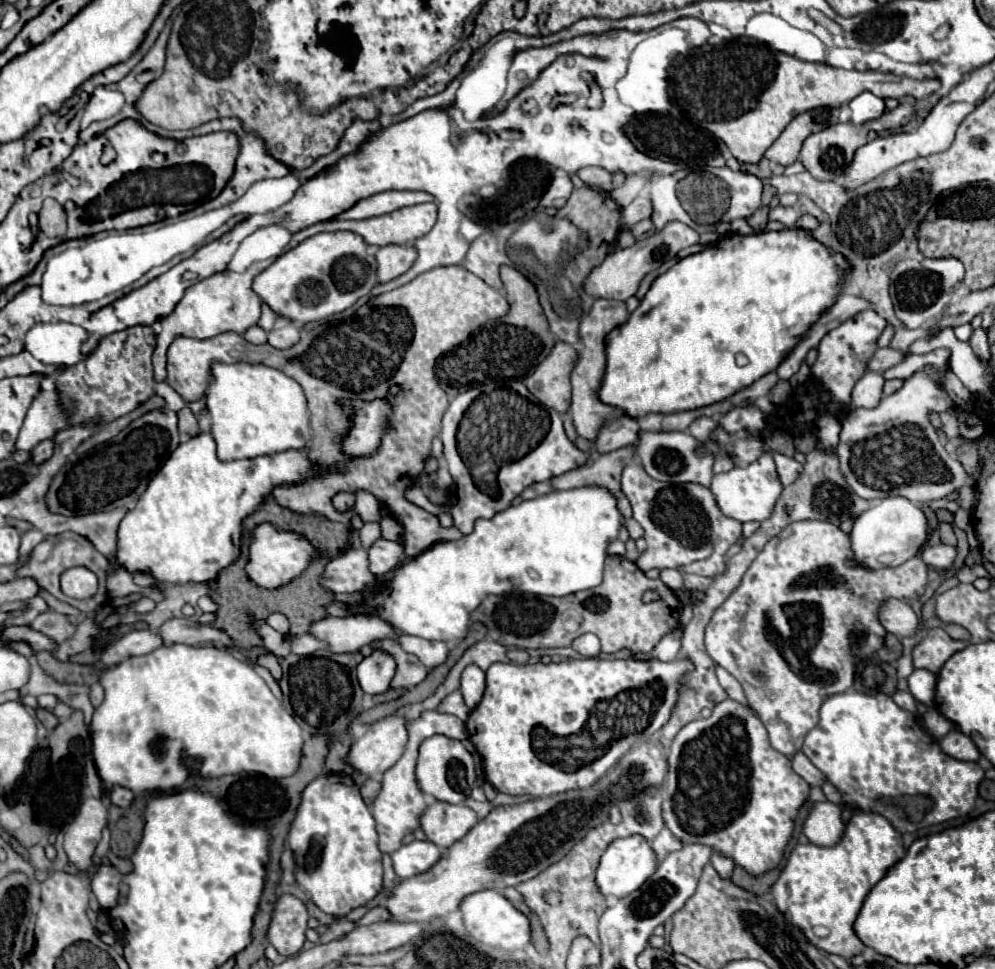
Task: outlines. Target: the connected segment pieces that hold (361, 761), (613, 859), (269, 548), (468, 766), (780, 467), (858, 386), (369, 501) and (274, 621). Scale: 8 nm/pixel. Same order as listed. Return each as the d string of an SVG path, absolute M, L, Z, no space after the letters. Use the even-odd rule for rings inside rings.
M397 715L385 717L373 723L361 739L353 741L347 753L347 765L355 769L355 775L383 775L401 757L405 743L405 719Z
M641 835L617 839L607 847L607 851L601 857L601 863L595 873L595 885L597 885L599 893L603 893L605 897L609 897L609 895L625 897L629 893L637 891L655 873L655 867L657 867L655 853Z
M261 523L253 529L253 541L249 545L249 563L245 565L245 573L255 585L263 589L277 589L297 579L315 557L315 547L301 533L285 531L283 527L275 527L271 523Z
M433 735L421 743L415 775L417 775L417 785L423 793L433 795L437 801L455 803L455 805L463 803L471 795L471 789L475 787L477 779L473 755L463 747L461 741L449 739L445 735Z
M773 453L773 457L775 457L779 481L781 481L783 485L793 483L793 481L799 477L799 473L803 471L803 465L797 463L793 457L785 457L785 455L779 455L779 453Z
M867 371L853 387L853 393L851 393L851 407L875 407L881 399L881 393L883 393L883 375L881 373L871 373Z
M357 491L355 497L357 497L357 501L355 501L355 511L357 511L359 515L367 515L367 517L377 515L377 511L379 511L379 501L375 501L375 497L371 497L371 493L367 493L367 491Z
M273 613L273 615L269 615L269 617L267 617L267 623L269 623L275 631L279 631L279 633L283 633L283 635L287 635L287 633L289 633L289 621L287 621L287 617L285 617L285 615Z

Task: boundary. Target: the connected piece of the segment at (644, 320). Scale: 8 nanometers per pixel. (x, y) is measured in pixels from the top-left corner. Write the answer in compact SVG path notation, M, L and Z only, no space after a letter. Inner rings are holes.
M803 229L755 233L749 237L731 235L707 245L705 251L681 259L659 275L641 305L629 315L627 323L615 327L605 337L607 367L597 391L599 401L639 419L649 413L667 415L699 409L731 397L765 373L777 369L799 337L833 305L839 293L839 279L845 271L845 259L827 253L827 249ZM737 353L749 359L747 367L737 367Z

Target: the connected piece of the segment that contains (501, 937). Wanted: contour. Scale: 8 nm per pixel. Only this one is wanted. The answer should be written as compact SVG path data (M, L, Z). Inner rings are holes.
M489 889L489 891L467 895L461 903L461 913L463 913L463 923L469 935L473 935L483 945L497 947L503 951L517 951L517 949L523 949L531 941L529 919L521 911L517 911L499 891Z

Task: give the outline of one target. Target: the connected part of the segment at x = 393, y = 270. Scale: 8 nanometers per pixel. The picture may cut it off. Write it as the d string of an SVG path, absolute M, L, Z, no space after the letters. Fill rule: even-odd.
M385 245L377 251L375 259L379 263L377 277L381 283L387 283L399 275L403 275L415 263L415 247L413 245Z

